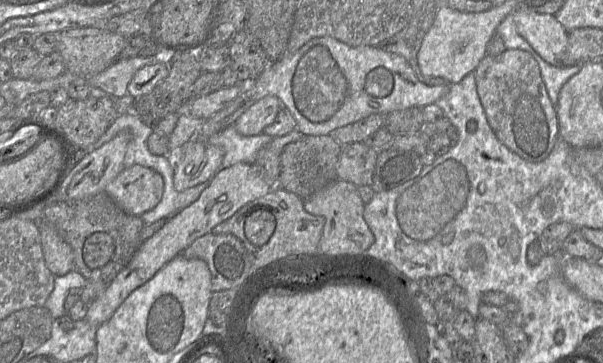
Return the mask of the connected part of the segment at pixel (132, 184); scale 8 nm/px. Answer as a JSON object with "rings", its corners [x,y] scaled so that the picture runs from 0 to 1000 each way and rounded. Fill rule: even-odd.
{"rings":[[[227,452],[206,460],[174,521],[206,584],[226,595],[254,576],[267,554],[270,529],[267,479]]]}

